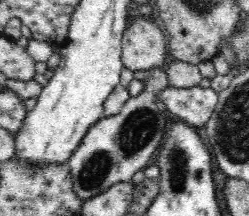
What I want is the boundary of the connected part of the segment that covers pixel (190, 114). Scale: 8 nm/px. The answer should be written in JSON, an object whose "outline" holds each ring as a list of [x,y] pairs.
{"outline":[[[169,85],[157,94],[156,100],[164,103],[167,114],[178,115],[179,119],[200,131],[210,119],[219,101],[218,92],[210,87],[200,88],[199,85],[190,89]]]}

